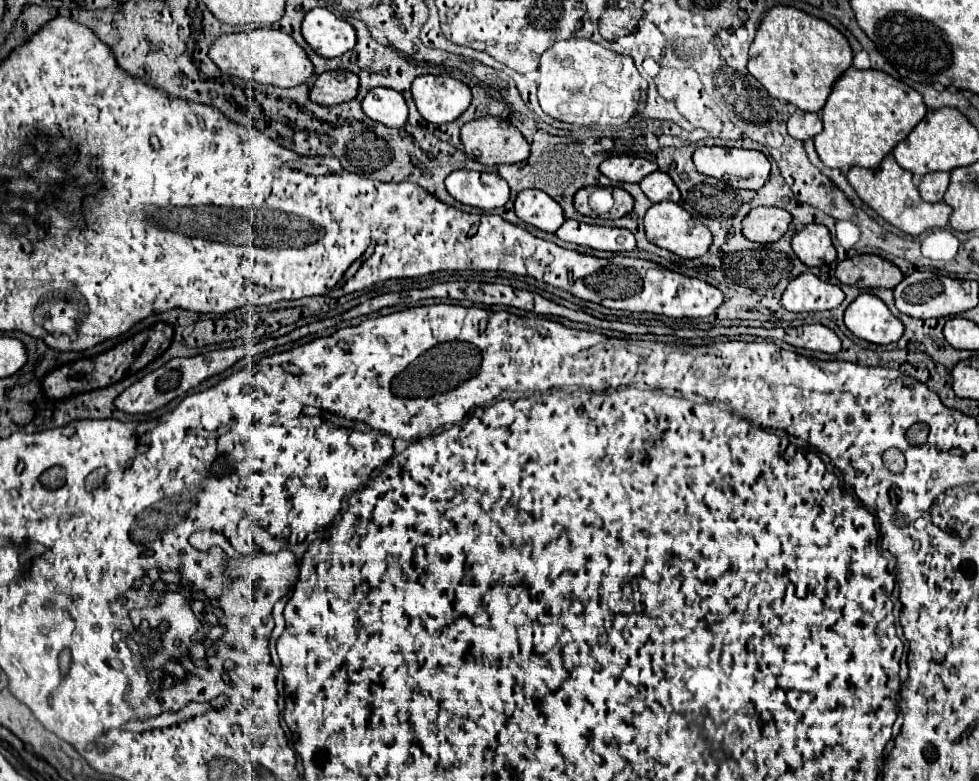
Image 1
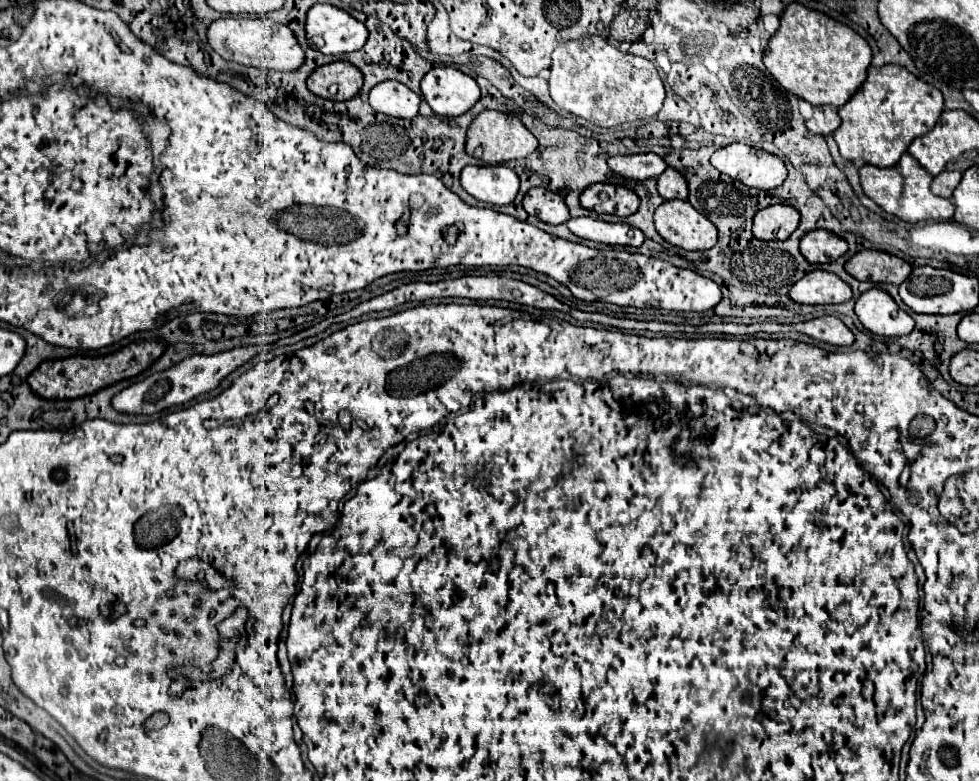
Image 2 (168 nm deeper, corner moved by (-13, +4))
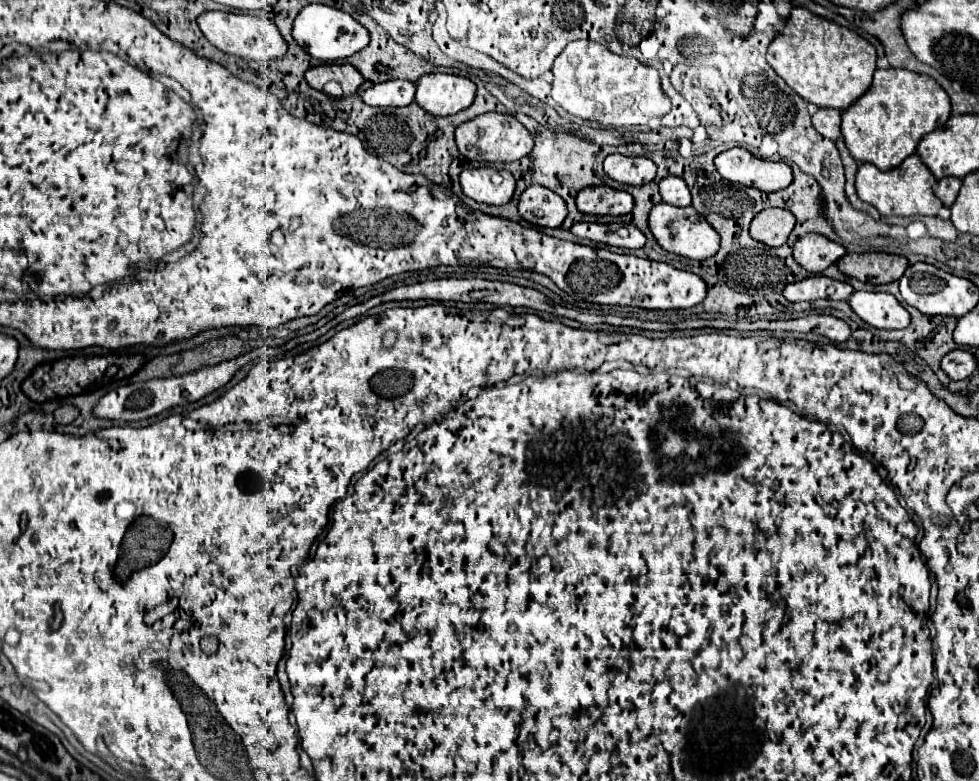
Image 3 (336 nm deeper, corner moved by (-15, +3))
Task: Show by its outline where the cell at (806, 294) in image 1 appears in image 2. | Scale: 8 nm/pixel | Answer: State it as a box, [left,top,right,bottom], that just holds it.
[789,271,851,305]

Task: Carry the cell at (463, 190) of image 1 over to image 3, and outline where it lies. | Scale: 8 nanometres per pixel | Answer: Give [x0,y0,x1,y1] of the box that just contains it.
[461,168,515,206]

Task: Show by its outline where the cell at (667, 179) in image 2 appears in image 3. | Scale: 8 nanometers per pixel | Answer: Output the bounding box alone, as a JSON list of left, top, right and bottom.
[659,176,691,206]

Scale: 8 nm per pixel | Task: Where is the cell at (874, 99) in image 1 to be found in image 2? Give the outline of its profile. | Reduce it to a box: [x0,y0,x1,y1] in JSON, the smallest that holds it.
[833,65,943,167]

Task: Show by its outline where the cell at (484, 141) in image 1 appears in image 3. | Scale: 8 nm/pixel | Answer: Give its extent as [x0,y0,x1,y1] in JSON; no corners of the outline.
[455,112,533,162]

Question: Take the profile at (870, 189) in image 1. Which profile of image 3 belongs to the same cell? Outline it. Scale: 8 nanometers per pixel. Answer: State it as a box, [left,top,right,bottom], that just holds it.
[855,154,943,216]

